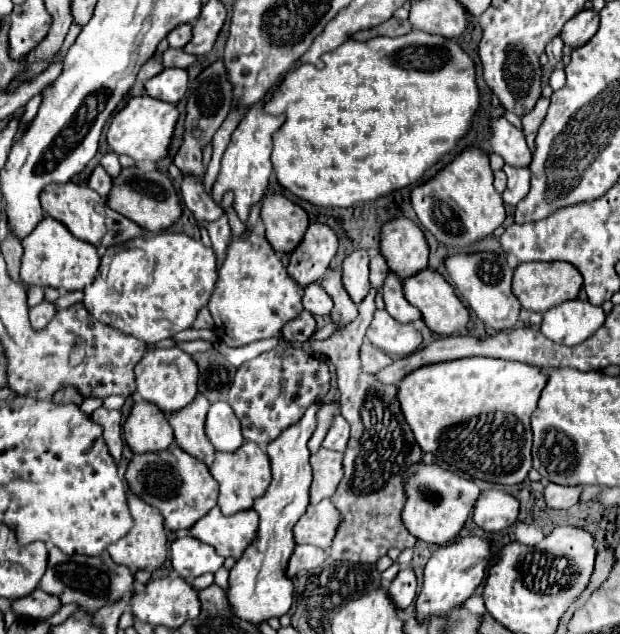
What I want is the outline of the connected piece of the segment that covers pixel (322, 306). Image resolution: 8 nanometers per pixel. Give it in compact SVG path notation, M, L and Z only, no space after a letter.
M311 284L303 288L303 308L309 310L311 314L319 314L319 316L327 316L333 308L333 302L329 298L329 294L319 286L319 284Z

